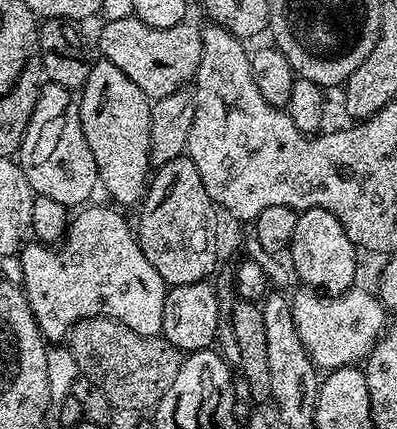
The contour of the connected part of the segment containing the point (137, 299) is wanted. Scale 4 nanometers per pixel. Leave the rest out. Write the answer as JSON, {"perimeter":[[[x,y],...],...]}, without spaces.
{"perimeter":[[[93,206],[82,207],[78,211],[82,212],[72,217],[62,243],[50,246],[40,242],[29,242],[19,253],[19,284],[31,306],[31,314],[39,326],[41,335],[49,342],[64,341],[73,325],[92,316],[106,316],[109,320],[117,320],[123,326],[135,330],[135,334],[140,336],[158,335],[163,326],[163,302],[167,285],[163,278],[159,278],[155,266],[147,262],[130,221],[128,224],[117,213],[120,211],[116,207],[89,207]]]}

